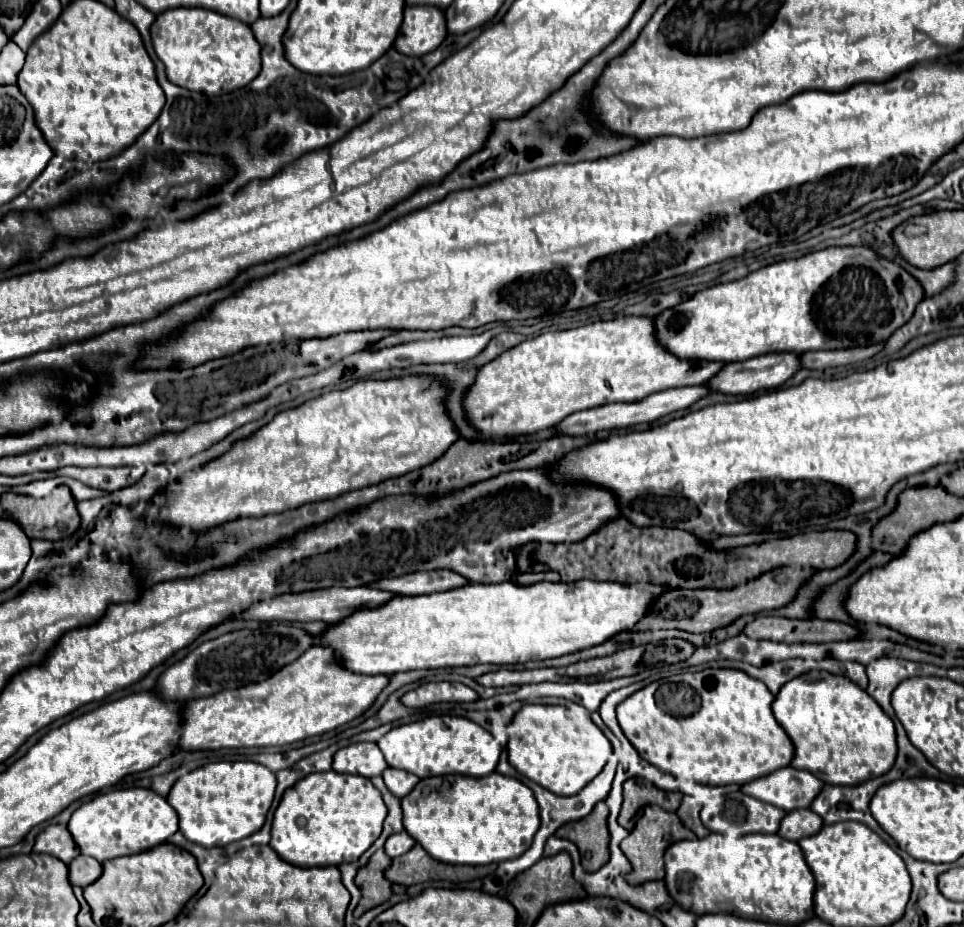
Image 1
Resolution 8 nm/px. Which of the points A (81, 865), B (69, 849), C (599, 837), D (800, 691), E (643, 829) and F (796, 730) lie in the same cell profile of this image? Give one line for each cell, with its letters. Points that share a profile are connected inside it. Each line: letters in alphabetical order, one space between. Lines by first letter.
A
B
C
D F
E

